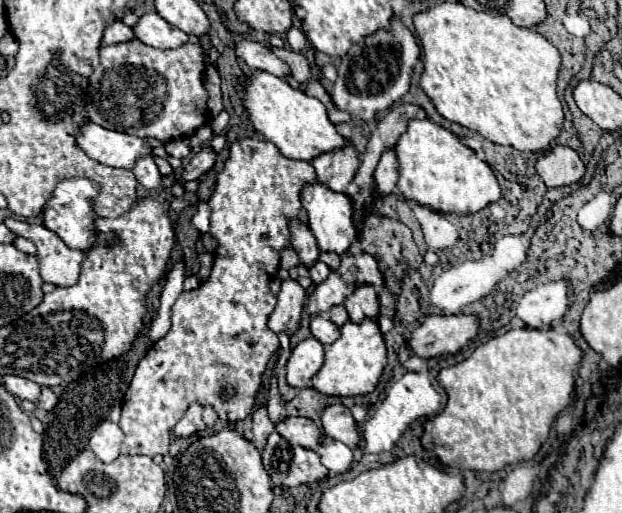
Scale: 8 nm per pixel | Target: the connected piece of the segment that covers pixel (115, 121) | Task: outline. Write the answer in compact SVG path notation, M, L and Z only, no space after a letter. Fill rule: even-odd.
M131 40L123 44L111 44L101 46L101 58L99 66L93 70L89 78L89 100L87 100L87 112L89 120L117 132L127 132L143 138L159 138L163 142L175 140L175 138L187 138L197 128L201 128L207 120L207 90L203 86L203 48L197 44L183 44L175 50L157 50L151 46L145 46L141 40Z

